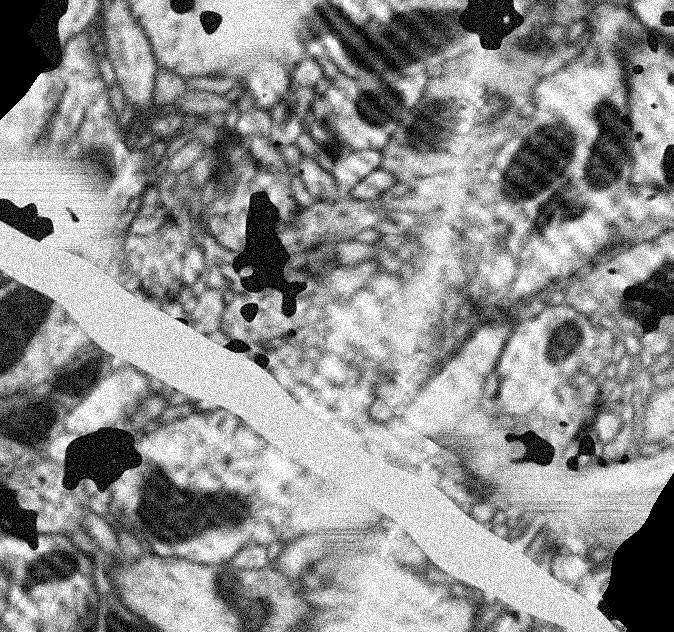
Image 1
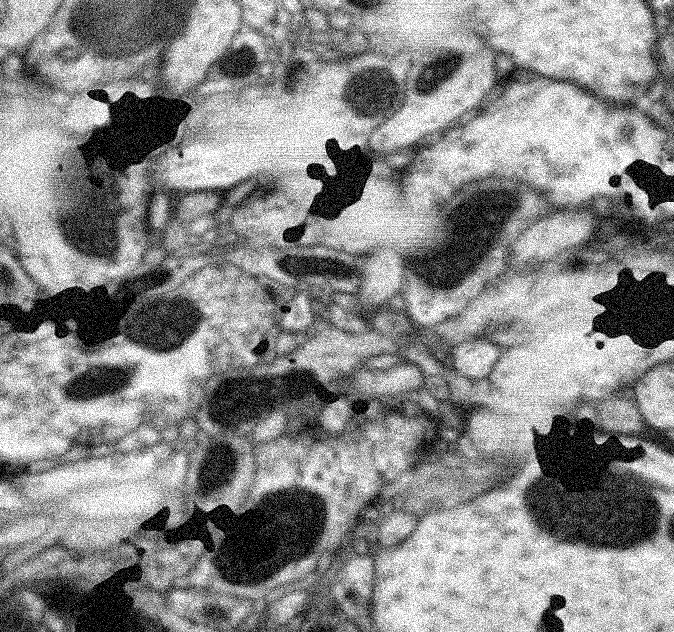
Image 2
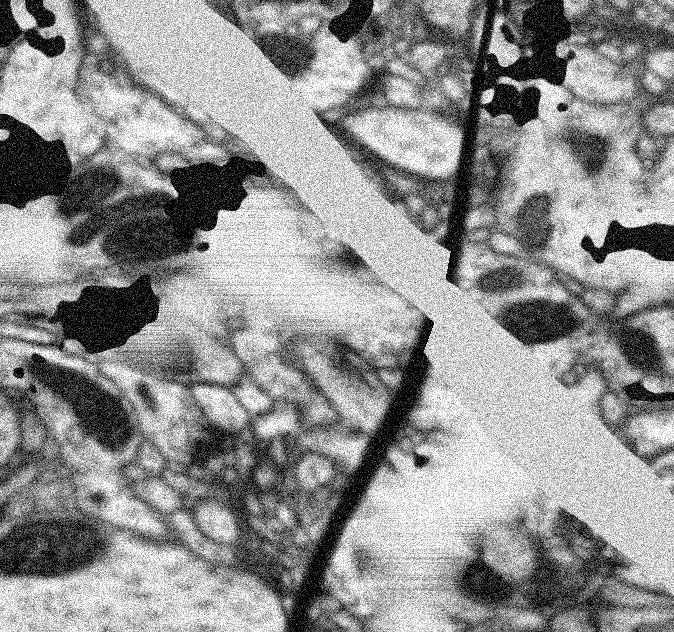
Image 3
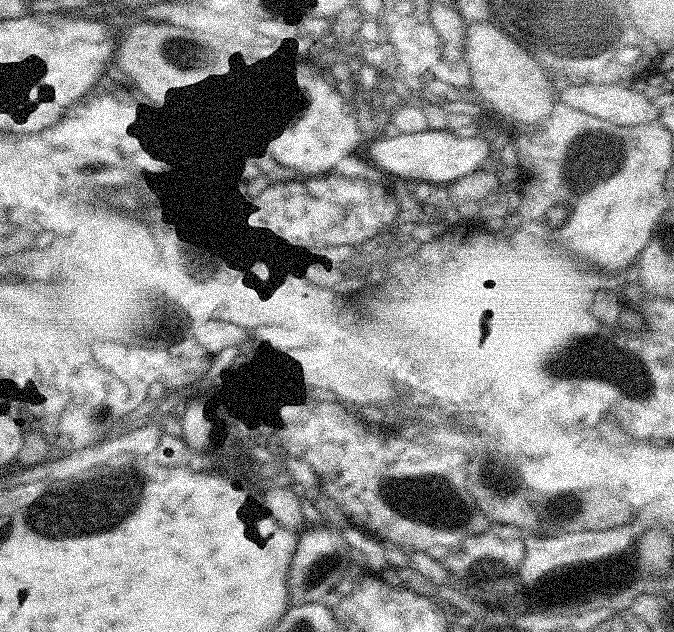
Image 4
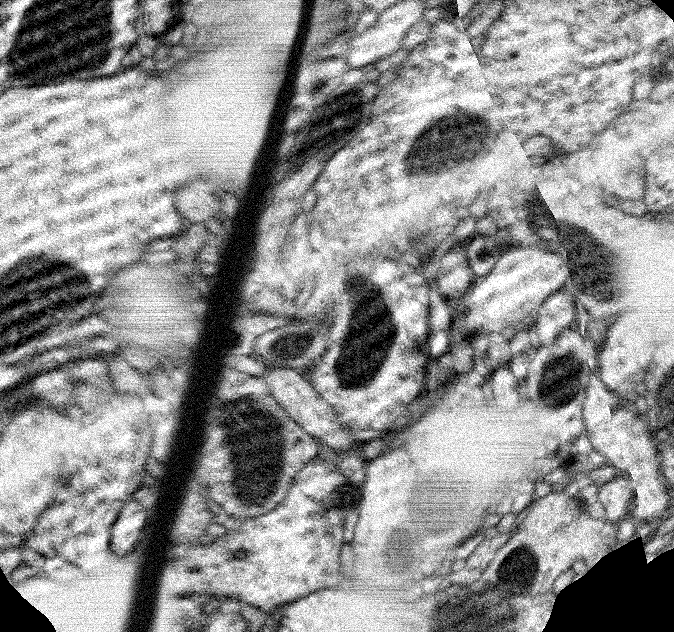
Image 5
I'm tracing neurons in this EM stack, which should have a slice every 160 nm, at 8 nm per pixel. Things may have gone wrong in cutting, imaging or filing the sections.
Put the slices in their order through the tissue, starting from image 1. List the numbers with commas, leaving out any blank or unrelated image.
1, 3, 4, 2, 5

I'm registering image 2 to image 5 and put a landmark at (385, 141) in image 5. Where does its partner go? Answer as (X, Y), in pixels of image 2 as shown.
(201, 349)

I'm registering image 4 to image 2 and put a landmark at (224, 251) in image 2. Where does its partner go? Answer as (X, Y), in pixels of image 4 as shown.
(448, 244)

